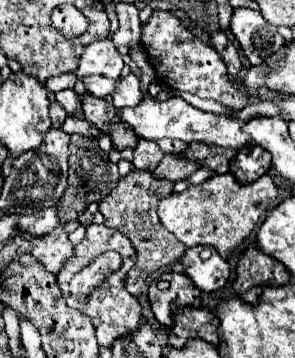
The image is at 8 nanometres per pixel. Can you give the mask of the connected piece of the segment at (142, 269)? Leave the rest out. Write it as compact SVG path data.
M134 168L132 172L128 172L128 176L120 178L118 186L100 202L100 212L104 214L104 224L122 232L124 236L128 236L138 252L136 266L132 266L124 278L126 290L134 296L140 294L142 284L150 274L154 274L162 266L168 266L168 264L180 260L182 254L186 252L186 246L182 246L182 242L178 242L178 238L174 238L174 234L170 234L160 224L160 218L156 214L158 202L172 192L174 192L174 182L154 178L154 174L150 170Z

